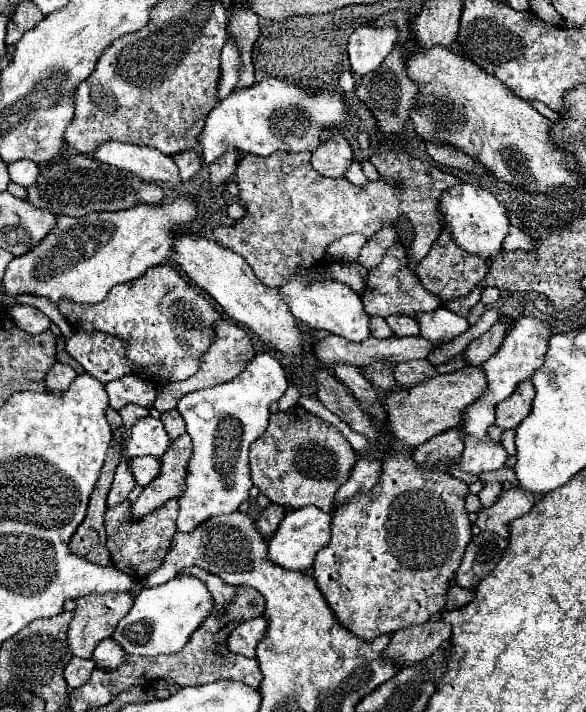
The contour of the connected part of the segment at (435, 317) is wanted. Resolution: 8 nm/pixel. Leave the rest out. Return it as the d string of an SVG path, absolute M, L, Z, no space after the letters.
M438 307L432 313L418 313L416 321L418 321L421 336L429 341L438 341L442 345L462 335L470 326L467 319L458 317L446 307Z

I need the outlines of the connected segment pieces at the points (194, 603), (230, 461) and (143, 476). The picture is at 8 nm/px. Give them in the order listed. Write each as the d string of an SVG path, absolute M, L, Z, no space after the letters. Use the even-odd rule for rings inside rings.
M182 575L166 581L164 585L142 589L130 613L116 625L114 639L124 647L128 655L146 655L154 657L160 653L172 655L180 653L192 633L204 623L204 619L214 609L214 597L208 591L208 587L194 575Z
M258 353L252 363L232 381L196 393L188 393L178 401L178 413L186 421L194 449L188 461L188 479L184 495L180 495L178 531L192 531L198 521L212 515L230 514L248 499L250 479L250 445L266 431L270 405L278 401L288 387L284 367L270 353ZM202 453L210 457L202 457Z
M136 457L136 459L128 459L128 467L134 475L134 481L140 487L146 487L160 471L160 461L152 459L152 457Z

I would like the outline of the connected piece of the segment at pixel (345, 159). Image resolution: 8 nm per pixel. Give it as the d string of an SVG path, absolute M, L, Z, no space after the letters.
M336 129L332 137L320 143L320 147L312 153L310 163L322 177L342 177L352 163L352 149L342 131Z

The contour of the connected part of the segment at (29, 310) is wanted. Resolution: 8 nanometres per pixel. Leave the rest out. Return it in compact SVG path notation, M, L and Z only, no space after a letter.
M10 307L8 313L14 323L26 333L42 333L50 327L50 319L36 307Z

